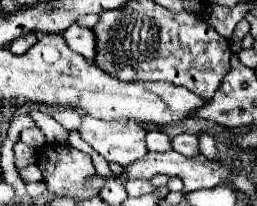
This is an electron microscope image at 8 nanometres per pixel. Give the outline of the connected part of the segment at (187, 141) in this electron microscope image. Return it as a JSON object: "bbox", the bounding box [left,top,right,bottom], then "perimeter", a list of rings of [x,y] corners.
{"bbox":[172,133,200,157],"perimeter":[[[188,133],[176,135],[172,139],[172,149],[178,151],[178,153],[182,153],[182,155],[186,155],[186,157],[198,157],[200,155],[196,135],[188,135]]]}

